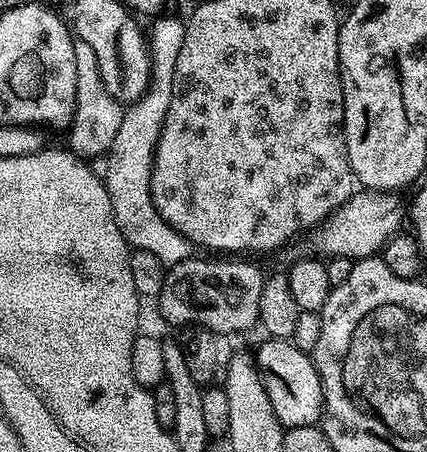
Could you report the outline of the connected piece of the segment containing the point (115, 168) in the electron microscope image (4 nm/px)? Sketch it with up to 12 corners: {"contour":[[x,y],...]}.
{"contour":[[161,17],[145,92],[124,110],[103,182],[130,248],[167,267],[190,242],[152,207],[151,163],[186,24]]}

